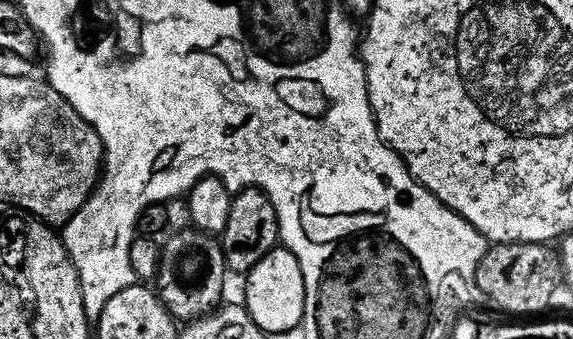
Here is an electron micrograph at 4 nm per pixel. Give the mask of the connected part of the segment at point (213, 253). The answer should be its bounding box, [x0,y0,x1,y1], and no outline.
[155,230,227,321]

